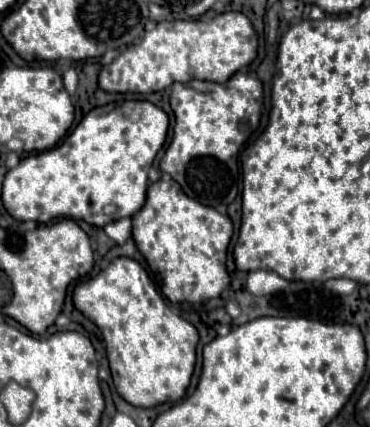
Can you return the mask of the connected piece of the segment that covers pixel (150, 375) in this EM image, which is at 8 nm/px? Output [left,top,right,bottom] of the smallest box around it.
[73,258,199,408]

